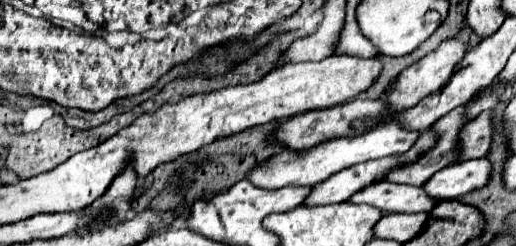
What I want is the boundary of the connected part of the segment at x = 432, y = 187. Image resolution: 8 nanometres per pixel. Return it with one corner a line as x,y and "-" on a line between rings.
489,159
461,161
437,171
423,187
431,197
459,199
465,193
485,187
491,179
491,169
493,165

